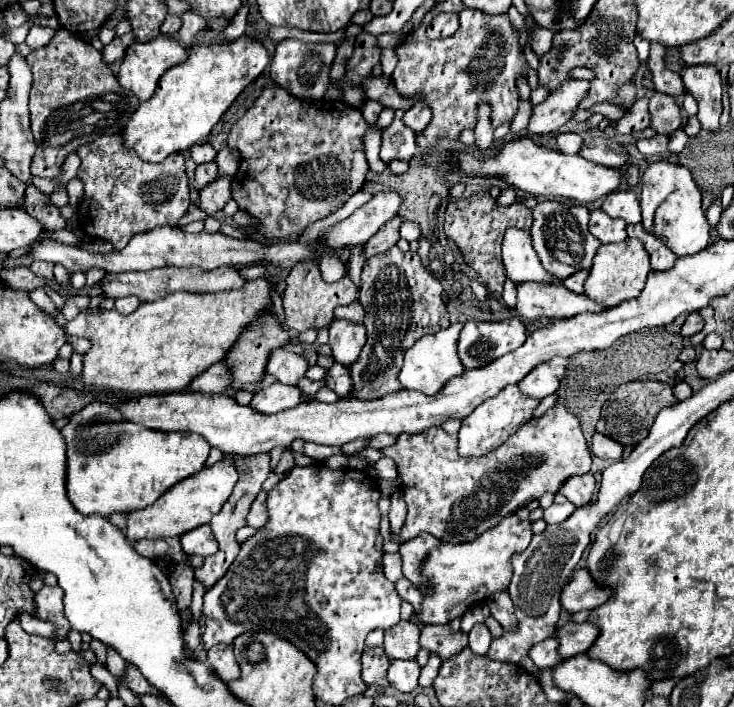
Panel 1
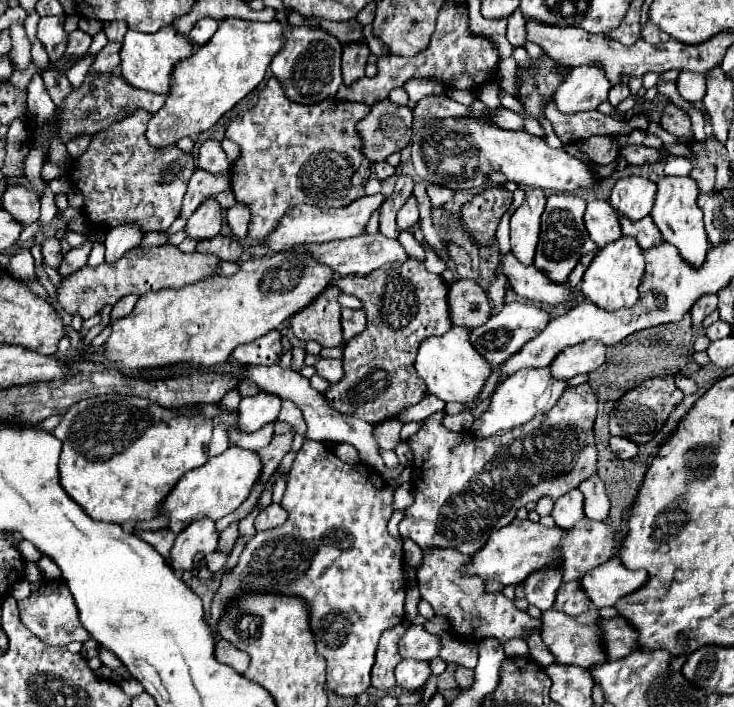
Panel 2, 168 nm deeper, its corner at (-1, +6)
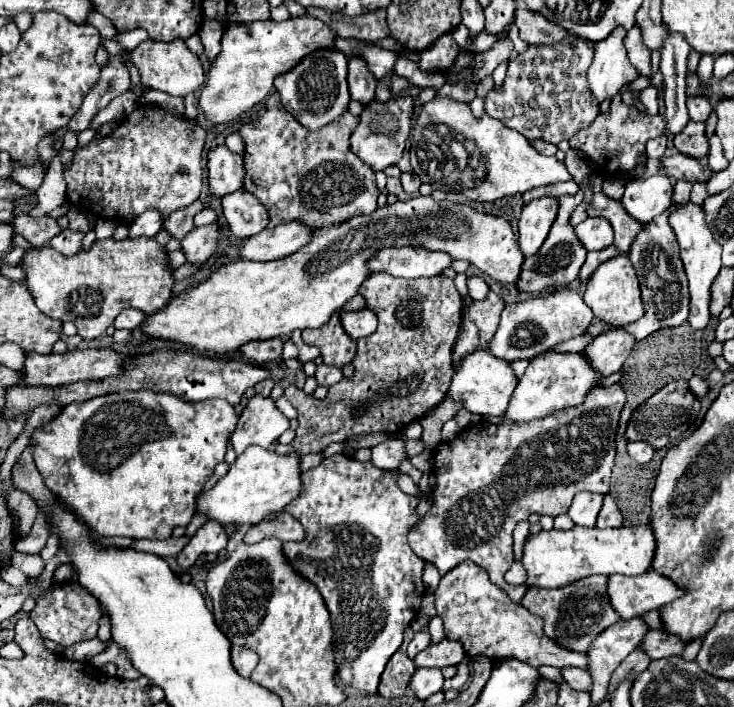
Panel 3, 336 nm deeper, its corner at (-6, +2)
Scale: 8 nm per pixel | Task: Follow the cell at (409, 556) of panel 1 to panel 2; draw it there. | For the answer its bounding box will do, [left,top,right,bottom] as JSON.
[418,548,542,642]

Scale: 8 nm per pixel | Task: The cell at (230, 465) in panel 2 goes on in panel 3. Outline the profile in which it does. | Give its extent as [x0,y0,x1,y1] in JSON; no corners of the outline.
[195,446,301,526]

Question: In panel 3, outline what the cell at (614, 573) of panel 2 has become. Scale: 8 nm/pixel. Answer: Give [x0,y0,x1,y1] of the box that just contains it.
[607,572,683,618]

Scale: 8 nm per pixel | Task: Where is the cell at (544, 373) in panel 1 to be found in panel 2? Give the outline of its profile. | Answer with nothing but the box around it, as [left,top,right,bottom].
[550,342,606,378]

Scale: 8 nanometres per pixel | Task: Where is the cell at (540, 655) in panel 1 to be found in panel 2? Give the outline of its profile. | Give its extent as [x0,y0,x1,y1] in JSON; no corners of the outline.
[542,610,606,670]

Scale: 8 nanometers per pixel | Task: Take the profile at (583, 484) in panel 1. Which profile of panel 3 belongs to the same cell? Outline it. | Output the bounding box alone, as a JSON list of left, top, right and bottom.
[597,494,623,528]

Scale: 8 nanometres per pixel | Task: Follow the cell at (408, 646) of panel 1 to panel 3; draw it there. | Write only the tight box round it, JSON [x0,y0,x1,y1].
[413,638,465,668]

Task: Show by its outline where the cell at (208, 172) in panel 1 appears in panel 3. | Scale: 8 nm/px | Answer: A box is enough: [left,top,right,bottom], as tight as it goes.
[163,200,203,238]

